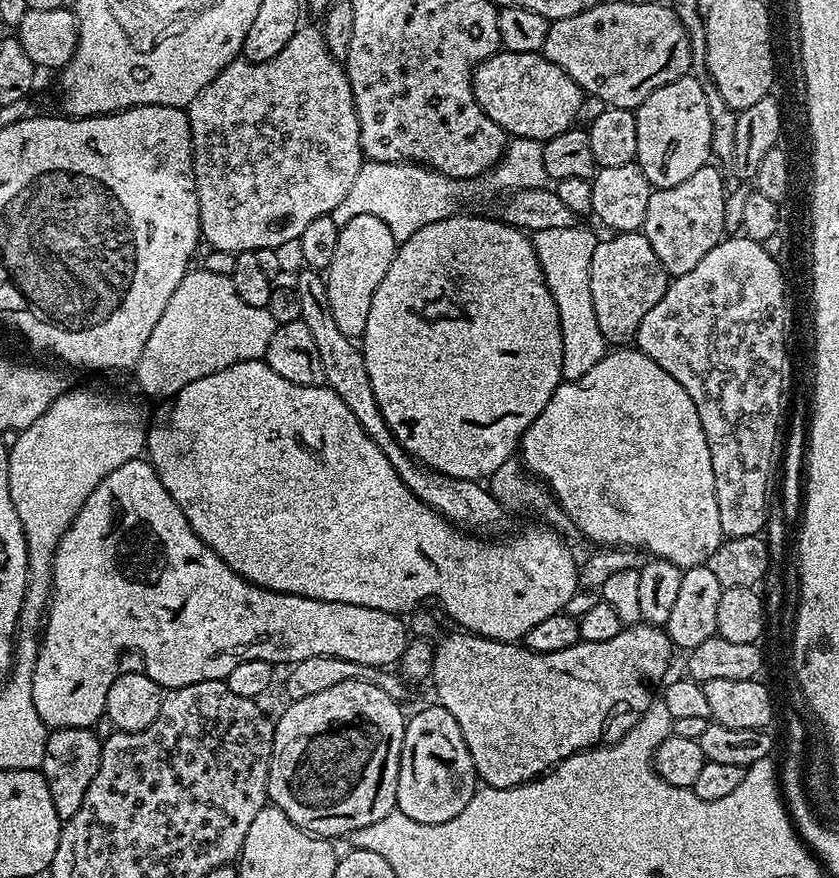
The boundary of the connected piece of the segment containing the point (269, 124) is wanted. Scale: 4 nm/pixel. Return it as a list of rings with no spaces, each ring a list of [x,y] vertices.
[[[301,27],[286,47],[274,54],[266,62],[250,62],[243,58],[237,58],[227,64],[194,98],[191,104],[187,105],[188,121],[190,122],[190,134],[192,135],[192,169],[196,179],[196,193],[198,194],[198,206],[200,207],[200,234],[203,243],[209,249],[217,248],[227,252],[256,252],[260,248],[277,248],[282,242],[298,240],[302,230],[314,222],[314,218],[332,215],[332,211],[350,194],[350,186],[354,186],[354,178],[358,178],[358,170],[364,163],[366,157],[360,145],[360,123],[354,106],[354,98],[350,90],[348,73],[345,65],[335,60],[327,49],[324,35],[319,27]]]

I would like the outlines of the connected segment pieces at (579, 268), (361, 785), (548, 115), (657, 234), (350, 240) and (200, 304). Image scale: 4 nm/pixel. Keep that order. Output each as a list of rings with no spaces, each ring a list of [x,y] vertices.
[[[583,226],[566,230],[542,230],[531,237],[534,250],[538,254],[538,262],[542,266],[542,274],[554,302],[558,306],[558,318],[562,330],[562,374],[564,380],[574,382],[586,374],[586,370],[594,370],[594,366],[603,358],[606,341],[602,330],[598,330],[598,314],[594,314],[594,298],[590,294],[590,262],[594,258],[594,250],[598,236],[587,232]]]
[[[347,680],[338,682],[338,686],[330,686],[330,690],[321,690],[310,698],[293,700],[287,705],[289,708],[277,719],[274,724],[274,742],[272,743],[272,761],[270,762],[270,774],[268,775],[269,801],[290,818],[299,828],[305,832],[321,838],[333,838],[332,836],[351,837],[354,830],[362,830],[362,826],[374,826],[374,822],[382,822],[386,814],[397,811],[396,795],[398,794],[398,770],[400,769],[400,755],[402,754],[402,742],[404,741],[404,725],[406,712],[401,705],[386,690],[378,690],[365,680]]]
[[[495,52],[476,67],[472,89],[478,106],[512,138],[541,142],[562,134],[577,123],[576,115],[586,101],[585,93],[562,70],[538,52]]]
[[[714,164],[702,165],[686,178],[686,182],[678,182],[678,186],[658,188],[650,194],[642,231],[669,277],[690,274],[690,270],[694,270],[694,266],[698,266],[698,262],[725,239],[728,192],[724,188],[724,176]]]
[[[358,214],[358,218],[350,218],[350,222],[340,225],[338,246],[326,270],[326,279],[330,310],[342,334],[363,337],[366,317],[370,315],[370,302],[374,302],[374,290],[378,290],[382,278],[386,278],[386,270],[390,270],[390,262],[394,262],[397,247],[398,241],[394,234],[390,234],[390,226],[374,214]]]
[[[203,270],[189,271],[178,290],[170,294],[162,318],[158,318],[150,338],[146,338],[134,375],[146,395],[163,402],[178,394],[182,386],[206,378],[206,374],[226,370],[226,366],[238,362],[263,360],[276,325],[267,308],[250,306],[238,298],[238,290],[234,290],[229,277]]]

